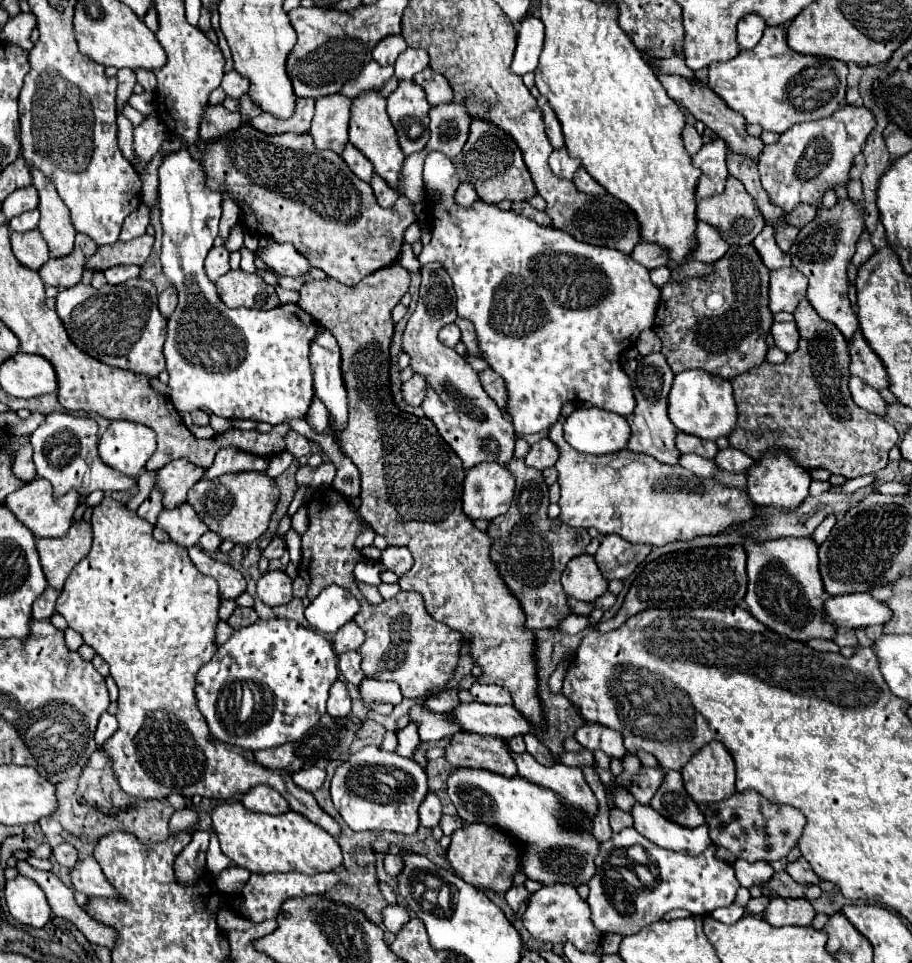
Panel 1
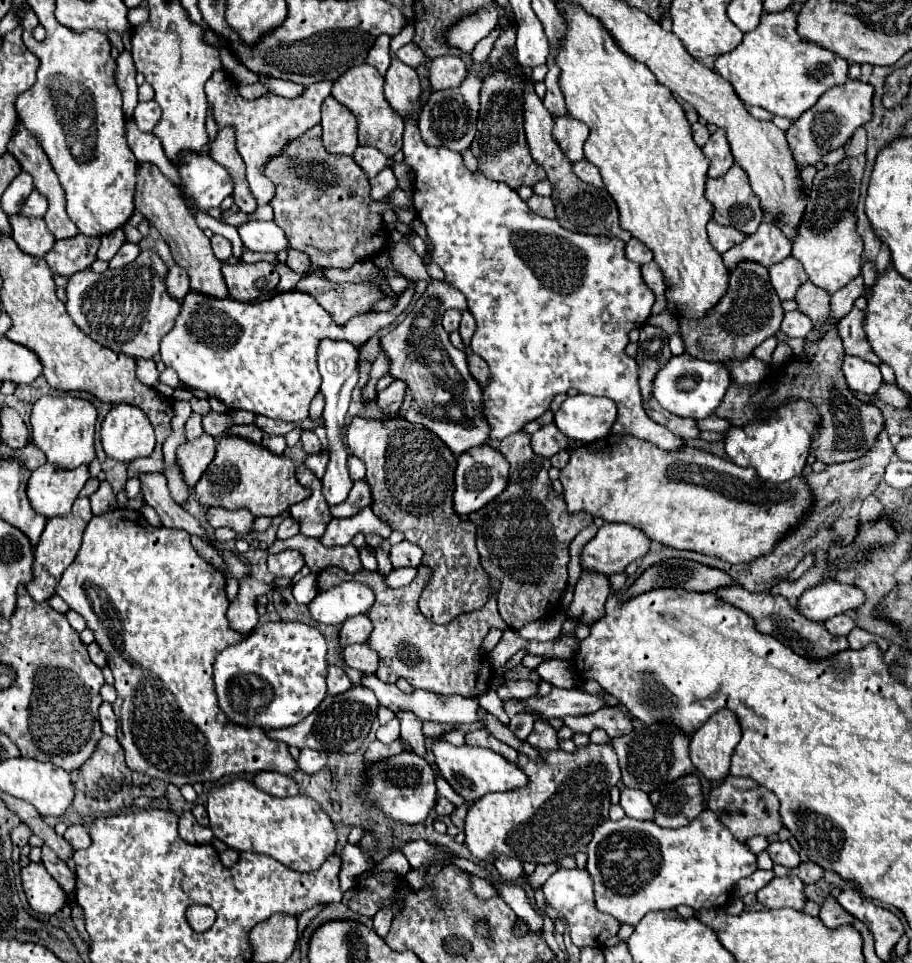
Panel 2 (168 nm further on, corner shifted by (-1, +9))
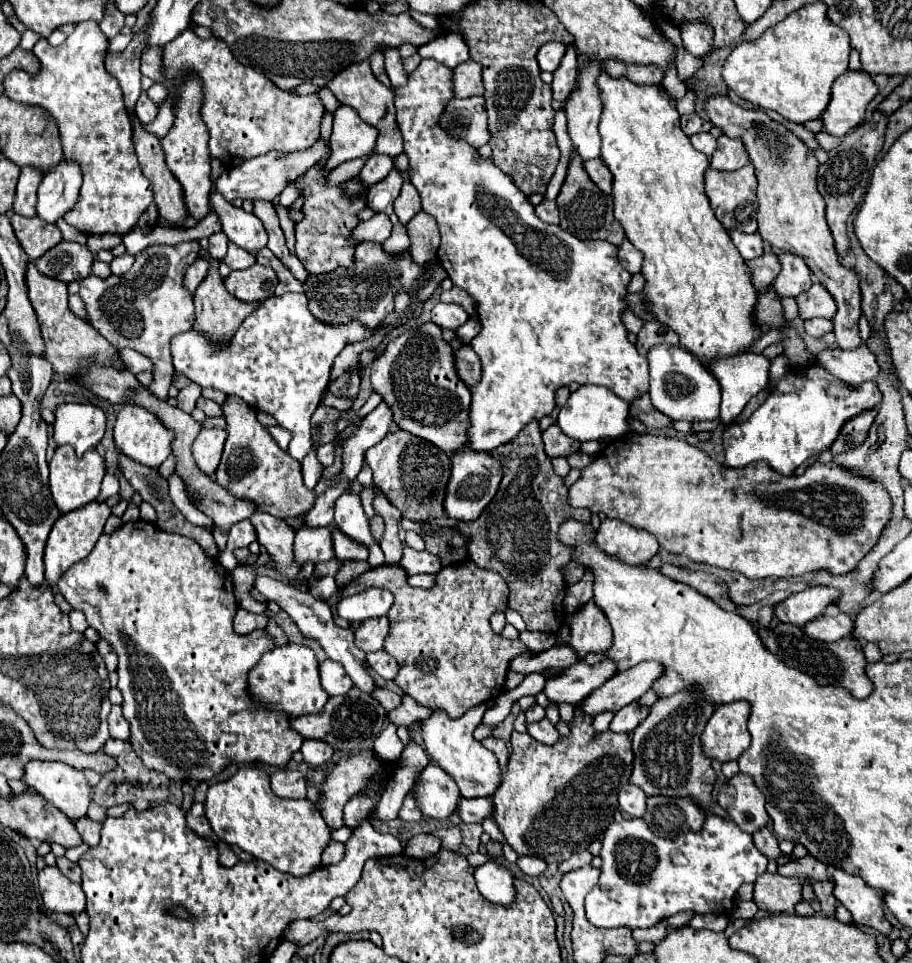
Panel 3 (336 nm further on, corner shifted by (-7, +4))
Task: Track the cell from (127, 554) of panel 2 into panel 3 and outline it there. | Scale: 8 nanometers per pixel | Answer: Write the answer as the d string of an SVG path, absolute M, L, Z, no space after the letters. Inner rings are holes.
M149 521L121 525L111 535L103 535L91 555L71 565L57 583L59 593L73 609L85 613L87 623L107 639L119 655L119 685L123 693L123 715L131 723L131 745L149 769L165 773L175 781L205 781L223 771L229 763L263 761L285 767L293 751L301 749L301 735L291 727L291 719L281 711L259 711L249 695L249 671L261 655L275 649L267 631L237 635L233 618L238 605L231 573L207 557L189 537L165 533Z

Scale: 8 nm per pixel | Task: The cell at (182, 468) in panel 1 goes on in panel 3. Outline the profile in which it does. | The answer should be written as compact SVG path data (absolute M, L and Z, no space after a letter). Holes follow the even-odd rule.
M201 429L199 431L191 451L193 451L193 457L199 465L199 469L205 475L213 475L217 471L225 437L227 437L225 429Z

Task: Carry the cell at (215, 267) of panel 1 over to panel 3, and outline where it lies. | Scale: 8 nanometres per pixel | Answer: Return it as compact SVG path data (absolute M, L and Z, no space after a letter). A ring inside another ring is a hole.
M213 233L209 237L209 255L217 261L221 261L221 257L225 257L225 249L227 249L227 237L225 233Z

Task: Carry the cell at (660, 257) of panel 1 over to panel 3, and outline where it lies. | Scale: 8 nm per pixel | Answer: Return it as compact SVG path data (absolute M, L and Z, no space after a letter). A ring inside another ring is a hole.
M625 239L619 247L619 259L621 259L621 265L627 267L629 273L637 273L641 271L641 263L643 263L643 255L631 245L629 239Z

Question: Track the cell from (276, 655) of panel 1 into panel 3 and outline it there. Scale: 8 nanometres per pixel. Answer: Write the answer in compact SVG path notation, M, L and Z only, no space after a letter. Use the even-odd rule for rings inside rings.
M283 645L275 647L273 651L265 653L255 669L249 675L249 691L251 697L267 707L291 713L291 717L301 717L305 713L317 713L323 709L325 701L329 699L327 691L321 687L319 679L319 663L315 653L305 645Z

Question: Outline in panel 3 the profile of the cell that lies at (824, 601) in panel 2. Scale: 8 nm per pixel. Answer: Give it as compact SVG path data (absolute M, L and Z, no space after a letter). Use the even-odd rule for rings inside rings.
M809 587L805 591L793 593L781 603L775 605L775 617L781 623L791 625L805 625L807 621L813 621L815 617L823 615L825 607L833 603L839 597L837 589L831 587Z

